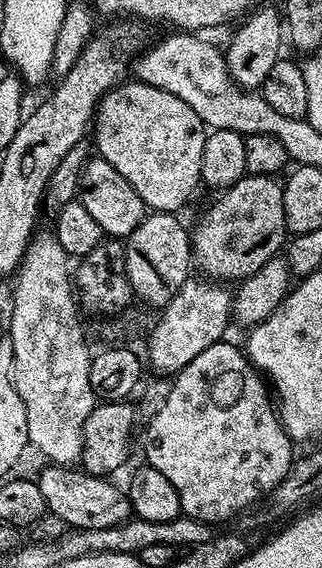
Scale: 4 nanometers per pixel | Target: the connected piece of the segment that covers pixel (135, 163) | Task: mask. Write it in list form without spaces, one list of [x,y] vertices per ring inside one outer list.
[[[137,79],[123,80],[108,89],[98,102],[92,120],[92,141],[97,152],[108,163],[112,163],[112,167],[116,167],[116,171],[120,171],[128,183],[132,183],[132,191],[140,195],[147,210],[155,213],[177,214],[178,209],[184,208],[190,196],[200,189],[200,159],[204,155],[207,132],[208,126],[200,119],[200,115],[196,115],[196,111],[192,111],[192,107],[188,107],[188,103],[184,103],[184,99]]]

